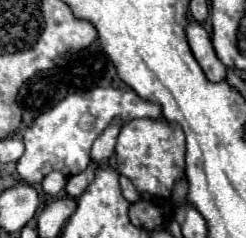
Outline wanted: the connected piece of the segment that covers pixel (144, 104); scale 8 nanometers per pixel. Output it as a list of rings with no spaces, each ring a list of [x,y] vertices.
[[[94,87],[71,92],[60,103],[38,115],[34,123],[24,131],[26,151],[16,161],[18,177],[30,185],[38,185],[48,171],[60,171],[66,177],[82,173],[88,165],[94,139],[108,127],[114,117],[122,117],[124,121],[140,117],[160,119],[162,107],[138,97],[136,91],[128,87]]]

